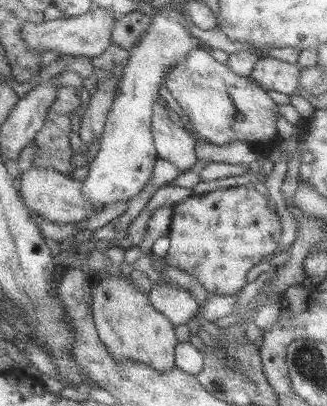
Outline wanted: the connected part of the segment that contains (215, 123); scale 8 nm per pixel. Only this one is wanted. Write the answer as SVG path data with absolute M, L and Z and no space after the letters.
M200 47L191 50L183 62L169 68L164 84L189 117L194 130L207 142L227 146L233 141L241 141L262 157L268 156L270 150L282 141L276 128L280 113L275 101L249 77L233 73Z

